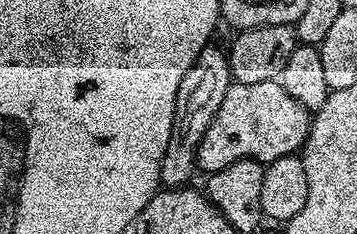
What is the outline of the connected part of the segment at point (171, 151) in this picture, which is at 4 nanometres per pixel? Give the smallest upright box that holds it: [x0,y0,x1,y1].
[160,44,232,188]

